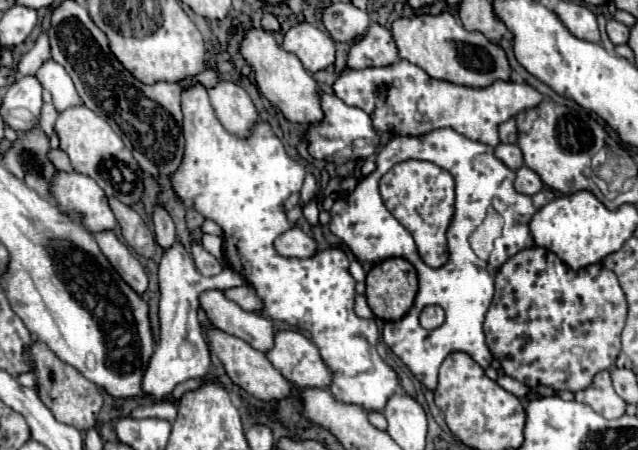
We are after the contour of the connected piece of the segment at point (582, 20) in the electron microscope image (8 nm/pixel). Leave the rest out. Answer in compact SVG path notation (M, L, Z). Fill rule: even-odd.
M560 1L558 7L554 9L554 13L558 13L558 17L562 17L562 23L578 39L586 39L586 41L600 43L598 21L596 21L596 15L588 7L576 5L572 1Z

